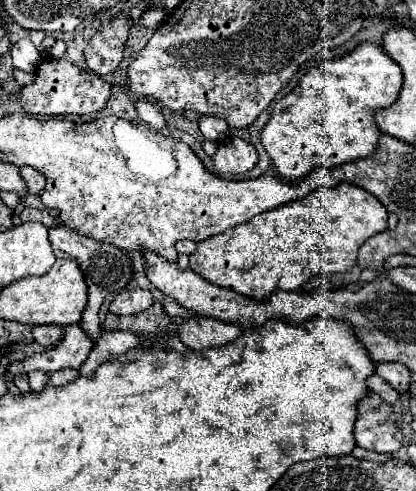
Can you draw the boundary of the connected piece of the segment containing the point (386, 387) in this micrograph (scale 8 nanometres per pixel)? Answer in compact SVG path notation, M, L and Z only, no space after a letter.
M372 374L370 378L368 378L368 388L374 392L374 394L378 394L382 400L386 400L388 404L394 404L396 400L398 400L398 392L384 380L384 378L380 378L378 374Z

